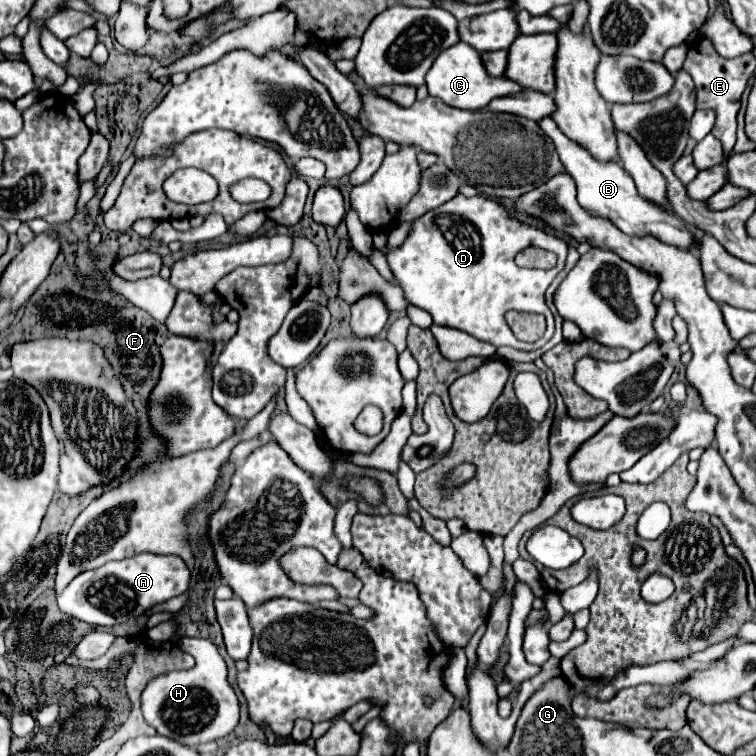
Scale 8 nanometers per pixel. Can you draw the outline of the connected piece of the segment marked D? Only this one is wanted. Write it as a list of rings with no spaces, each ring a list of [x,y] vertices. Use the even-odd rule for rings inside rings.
[[[460,194],[460,196],[452,198],[450,202],[442,204],[440,208],[434,208],[434,210],[426,212],[424,216],[420,216],[418,220],[414,220],[412,230],[410,230],[408,238],[404,240],[404,244],[398,246],[396,250],[390,250],[386,254],[386,260],[388,260],[388,266],[390,266],[398,286],[404,290],[404,298],[410,300],[410,304],[426,310],[434,318],[434,324],[458,328],[458,330],[468,332],[470,336],[474,336],[478,340],[494,344],[494,346],[512,346],[518,350],[536,350],[536,348],[544,346],[554,334],[554,318],[552,318],[550,308],[546,306],[546,290],[552,284],[552,280],[560,274],[560,270],[564,268],[566,254],[568,254],[568,244],[564,242],[564,238],[560,238],[558,234],[546,232],[534,224],[520,222],[498,200],[492,200],[488,196],[468,198],[468,196]],[[528,246],[536,246],[536,248],[544,248],[544,250],[554,252],[558,256],[556,268],[552,268],[552,270],[518,268],[514,264],[514,256]],[[508,310],[542,312],[546,316],[546,322],[548,322],[548,328],[546,328],[542,340],[538,340],[534,344],[520,342],[504,320],[504,314]]]

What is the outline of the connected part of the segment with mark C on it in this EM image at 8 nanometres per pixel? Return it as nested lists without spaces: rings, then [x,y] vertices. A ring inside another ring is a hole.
[[[456,44],[450,46],[446,52],[442,52],[438,56],[438,60],[432,64],[430,72],[426,74],[426,86],[430,96],[436,96],[440,100],[444,100],[448,106],[460,108],[460,110],[482,110],[486,108],[494,98],[502,98],[502,96],[514,96],[524,92],[520,84],[516,84],[514,80],[506,78],[506,76],[490,76],[484,70],[480,52],[474,52],[474,48],[470,48],[468,44]]]

